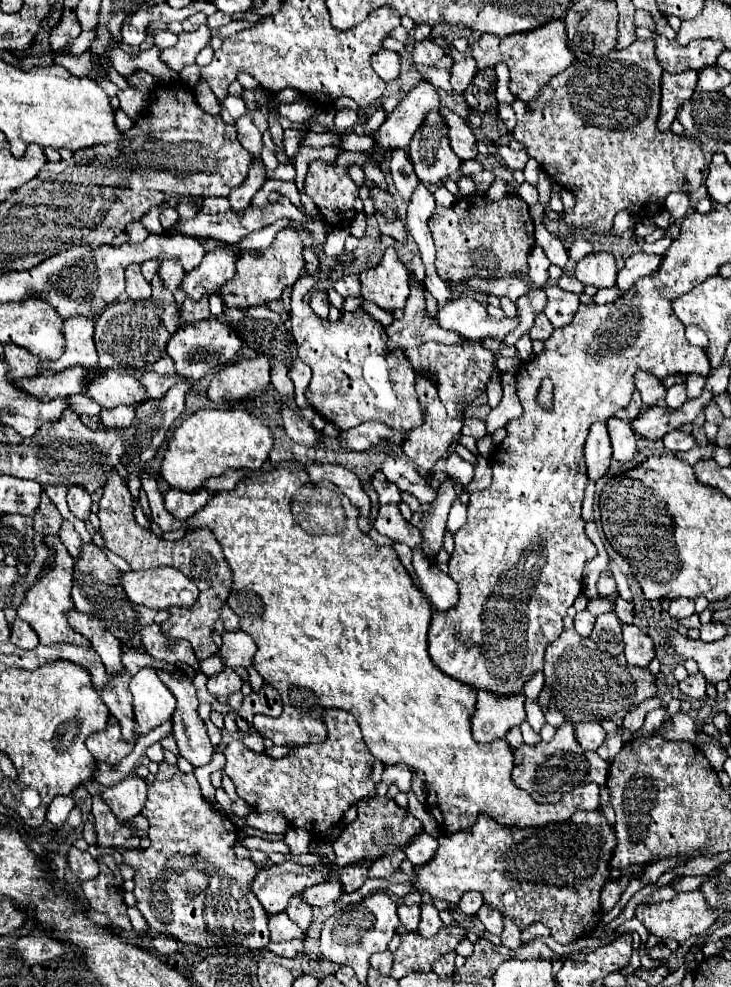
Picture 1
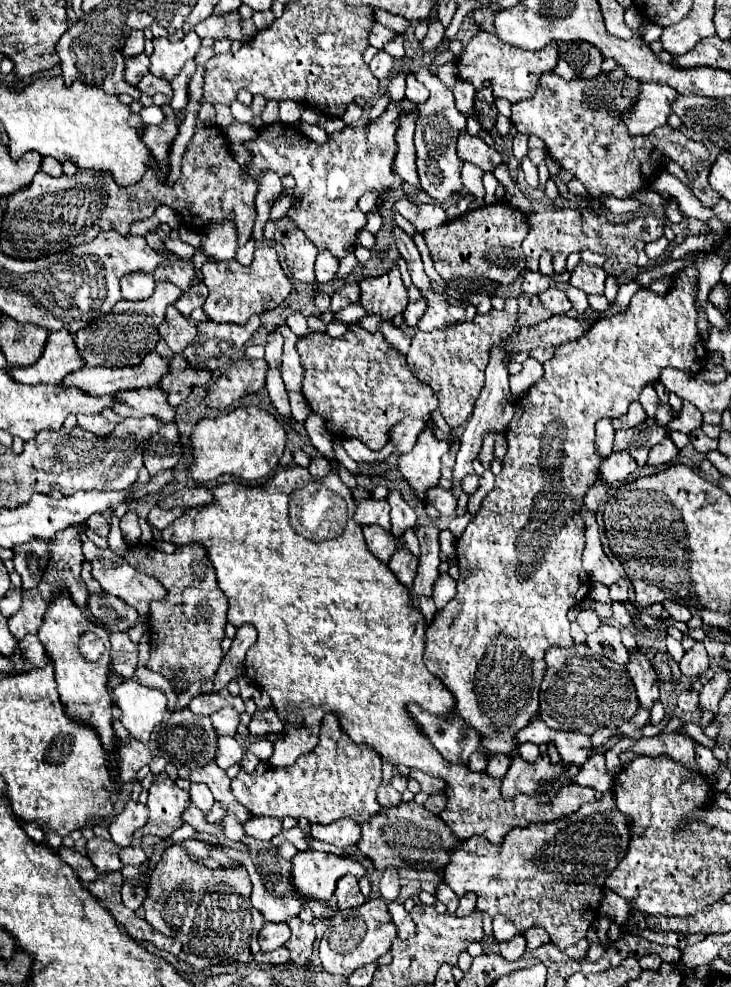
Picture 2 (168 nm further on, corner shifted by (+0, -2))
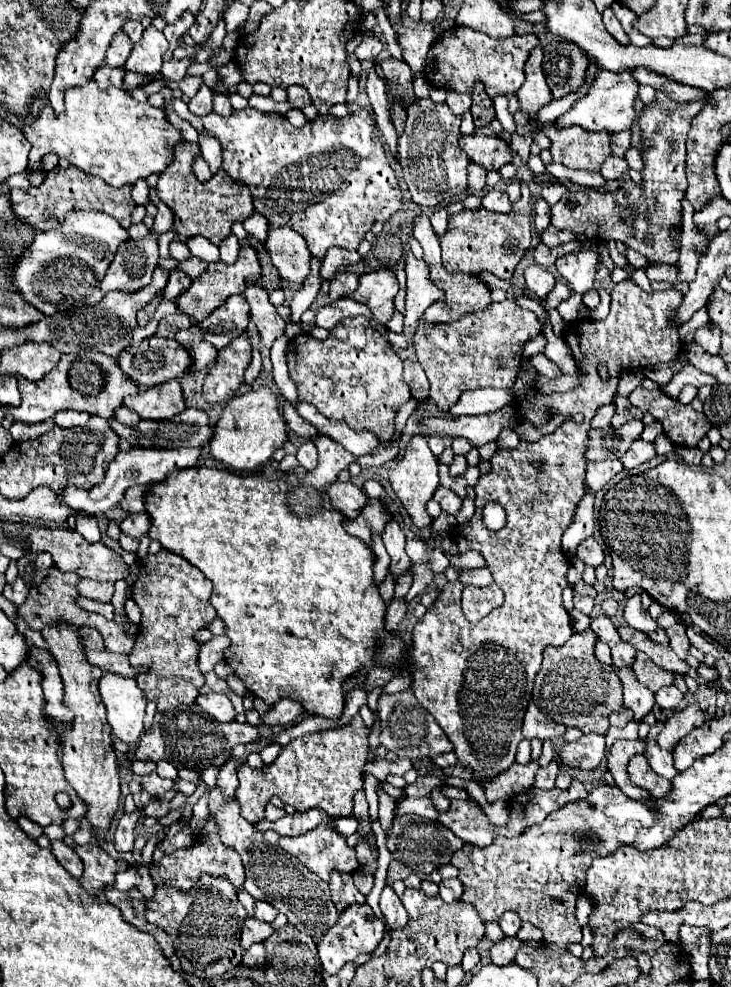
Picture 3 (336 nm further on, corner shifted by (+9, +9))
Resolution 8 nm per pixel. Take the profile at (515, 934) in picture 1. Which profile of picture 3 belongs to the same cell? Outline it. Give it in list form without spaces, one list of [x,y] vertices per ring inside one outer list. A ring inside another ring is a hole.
[[[506,937],[502,941],[498,941],[492,949],[490,949],[490,955],[492,955],[492,963],[494,965],[510,965],[514,963],[514,957],[516,957],[516,951],[520,949],[520,941],[516,937]]]

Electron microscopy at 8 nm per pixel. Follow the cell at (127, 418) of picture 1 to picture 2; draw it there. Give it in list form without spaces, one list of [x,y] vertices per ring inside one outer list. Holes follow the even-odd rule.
[[[77,416],[77,422],[83,430],[89,430],[97,436],[105,436],[105,434],[111,434],[113,432],[113,424],[109,424],[103,416]]]

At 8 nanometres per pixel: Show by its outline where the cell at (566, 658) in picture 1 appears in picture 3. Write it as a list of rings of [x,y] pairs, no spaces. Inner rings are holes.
[[[592,629],[584,633],[574,633],[566,645],[548,647],[544,651],[542,669],[536,675],[532,701],[538,709],[552,721],[564,727],[576,727],[586,733],[608,733],[608,717],[614,711],[622,711],[622,683],[614,665],[604,665],[594,655],[594,645],[598,637]]]

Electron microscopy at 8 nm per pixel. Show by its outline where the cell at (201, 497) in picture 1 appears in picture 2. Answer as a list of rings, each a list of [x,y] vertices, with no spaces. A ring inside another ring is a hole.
[[[155,506],[155,508],[149,512],[147,522],[149,522],[151,526],[163,530],[163,528],[167,528],[173,520],[177,520],[179,516],[183,516],[185,510],[187,510],[187,508],[179,508],[179,506],[177,506],[177,508],[171,508],[171,510],[163,510],[163,508]]]

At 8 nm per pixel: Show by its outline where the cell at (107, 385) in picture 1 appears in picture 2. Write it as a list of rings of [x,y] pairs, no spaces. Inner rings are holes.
[[[155,386],[155,388],[137,388],[127,392],[117,392],[113,412],[127,418],[141,418],[141,416],[157,416],[163,422],[173,422],[175,408],[167,404],[167,394]]]

